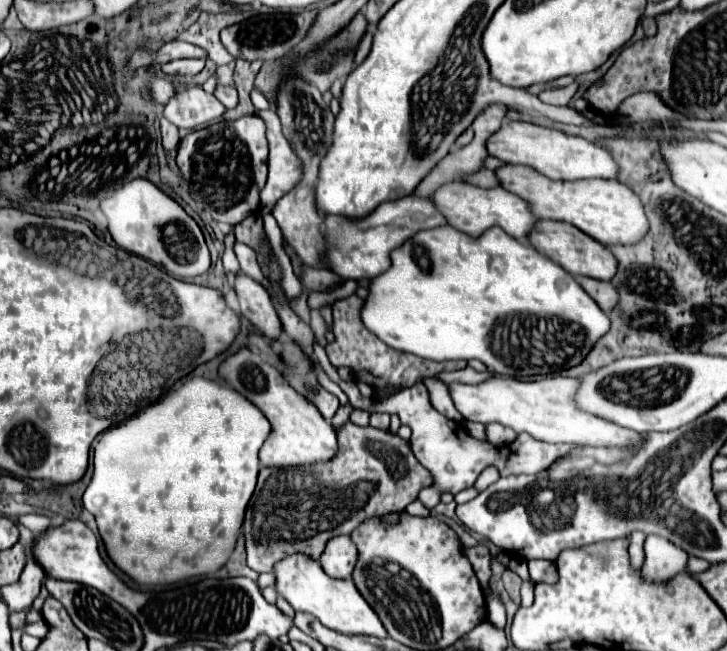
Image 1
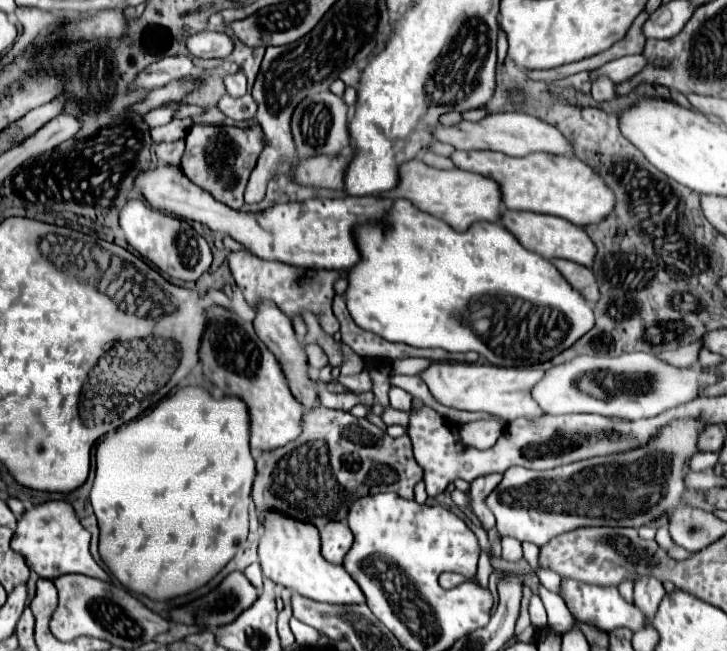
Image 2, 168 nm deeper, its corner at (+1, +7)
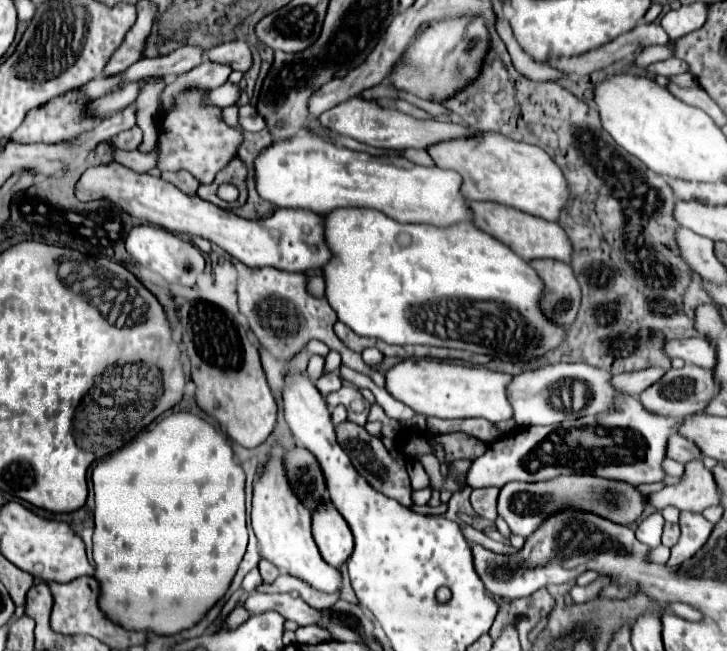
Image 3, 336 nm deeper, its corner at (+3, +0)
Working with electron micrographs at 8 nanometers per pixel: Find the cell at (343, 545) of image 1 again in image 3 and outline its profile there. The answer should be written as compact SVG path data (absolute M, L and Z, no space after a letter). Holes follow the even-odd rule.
M323 500L313 512L313 540L323 560L335 568L343 566L353 552L353 534L329 500Z

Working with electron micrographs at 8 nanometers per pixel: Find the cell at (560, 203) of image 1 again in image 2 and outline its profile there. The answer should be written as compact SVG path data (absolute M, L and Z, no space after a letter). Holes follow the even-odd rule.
M455 151L451 159L459 169L493 177L501 185L503 205L507 209L557 215L585 227L611 217L617 205L615 193L607 181L577 157L567 159L563 155L525 155L521 159L513 159L495 151Z

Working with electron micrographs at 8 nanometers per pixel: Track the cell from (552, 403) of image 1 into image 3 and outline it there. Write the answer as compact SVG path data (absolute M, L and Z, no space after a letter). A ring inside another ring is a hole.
M401 360L383 372L385 390L413 408L417 414L435 418L487 418L489 422L503 422L513 416L507 402L505 386L511 382L509 374L493 372L483 366L447 364L443 360Z

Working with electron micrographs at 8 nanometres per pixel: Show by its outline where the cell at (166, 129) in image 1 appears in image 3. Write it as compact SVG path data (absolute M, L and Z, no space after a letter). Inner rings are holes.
M167 172L167 174L161 174L163 180L171 182L175 188L183 190L185 194L189 196L197 196L197 188L199 188L199 182L195 182L195 178L191 178L191 174L183 172L183 174L173 174L173 172Z

